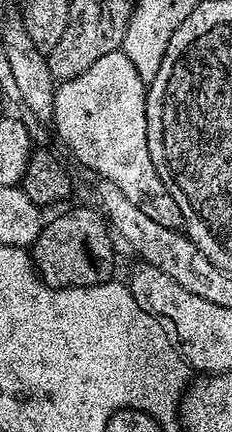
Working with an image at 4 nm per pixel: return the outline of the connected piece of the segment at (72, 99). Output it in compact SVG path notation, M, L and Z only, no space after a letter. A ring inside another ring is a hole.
M119 49L116 59L105 55L73 79L57 84L52 128L76 158L99 175L99 180L116 185L116 189L120 189L136 209L152 217L152 221L177 231L186 226L180 205L176 205L172 193L164 189L164 181L160 181L160 173L156 173L156 165L152 165L148 153L147 90L132 61Z

